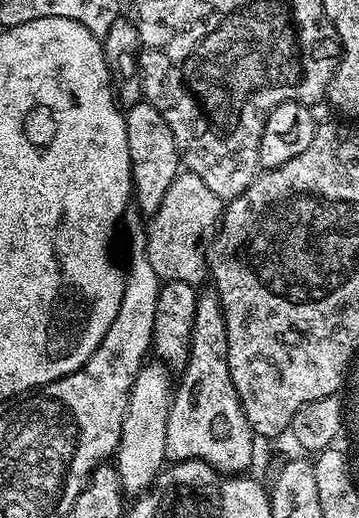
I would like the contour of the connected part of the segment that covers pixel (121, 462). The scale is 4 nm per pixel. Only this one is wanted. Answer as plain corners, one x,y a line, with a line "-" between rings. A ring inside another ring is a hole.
145,362
128,394
126,413
122,417
120,445
114,456
114,466
120,474
120,485
125,492
147,491
166,466
166,417
174,394
174,379
168,374
169,368
163,362

